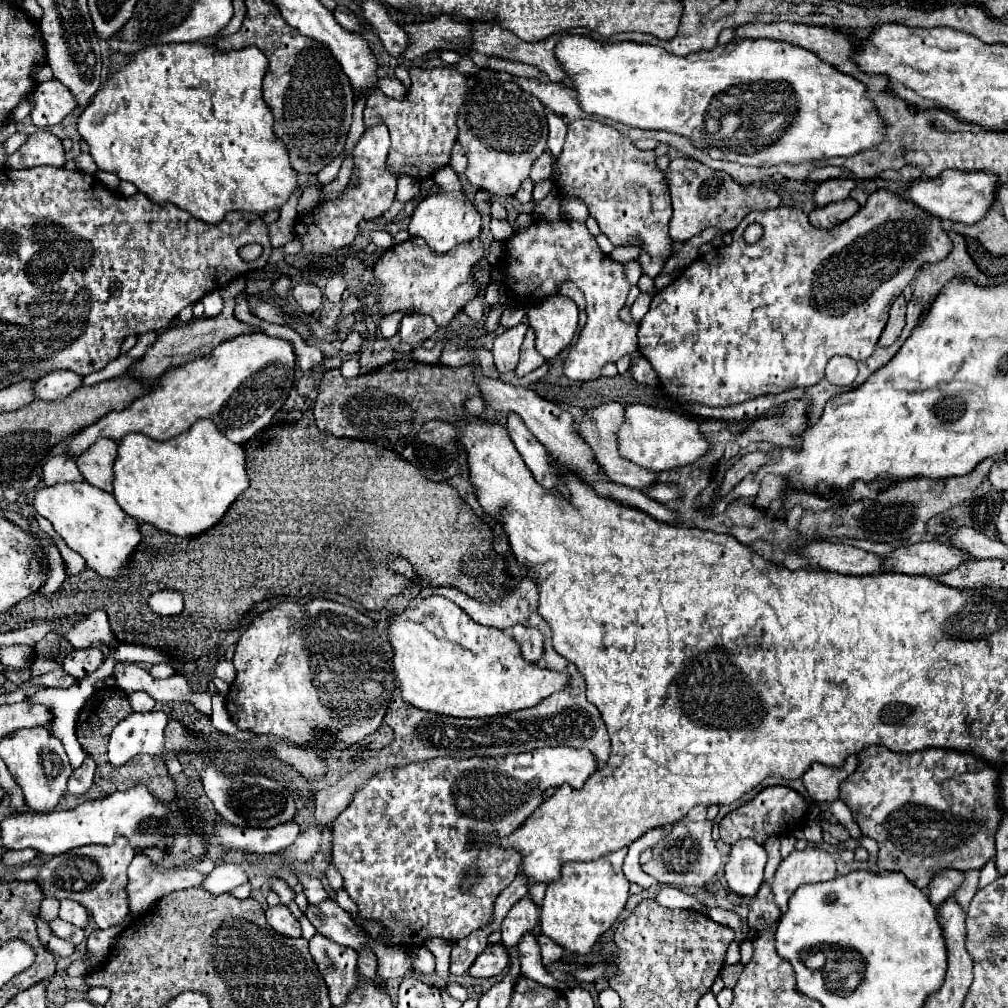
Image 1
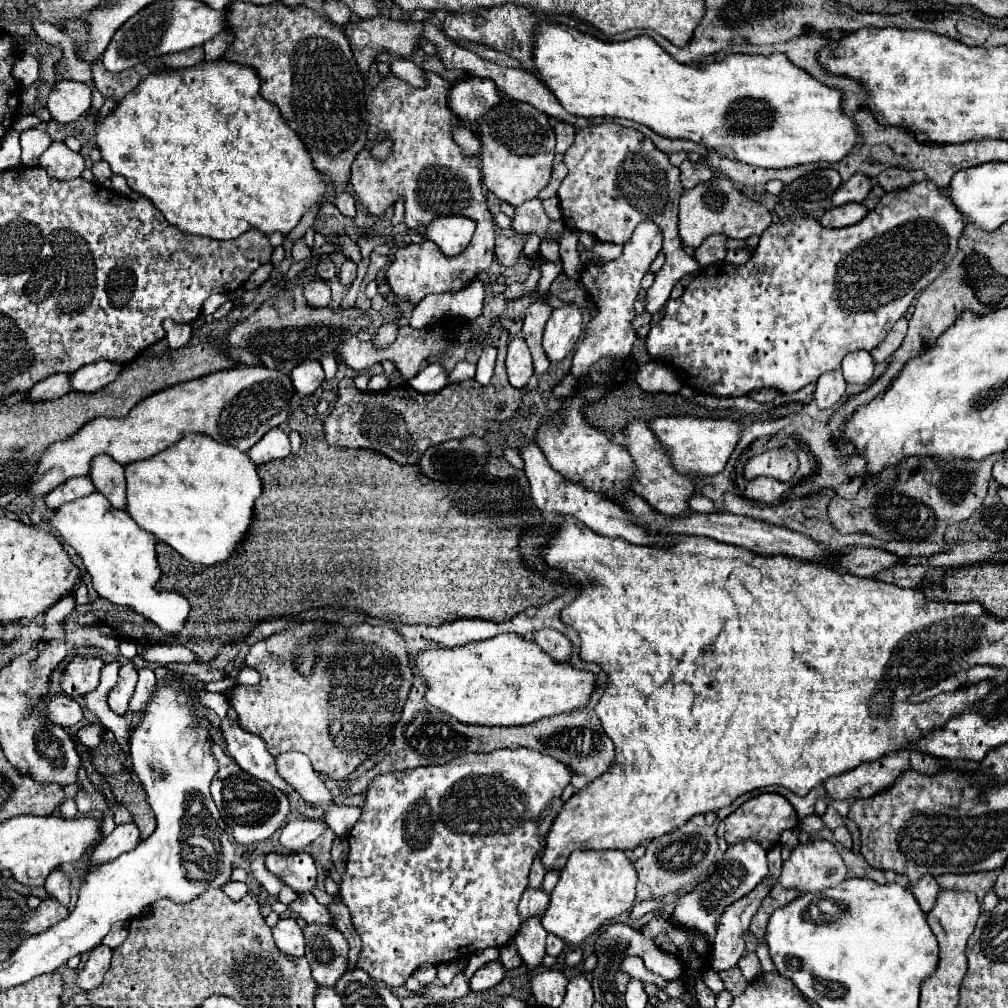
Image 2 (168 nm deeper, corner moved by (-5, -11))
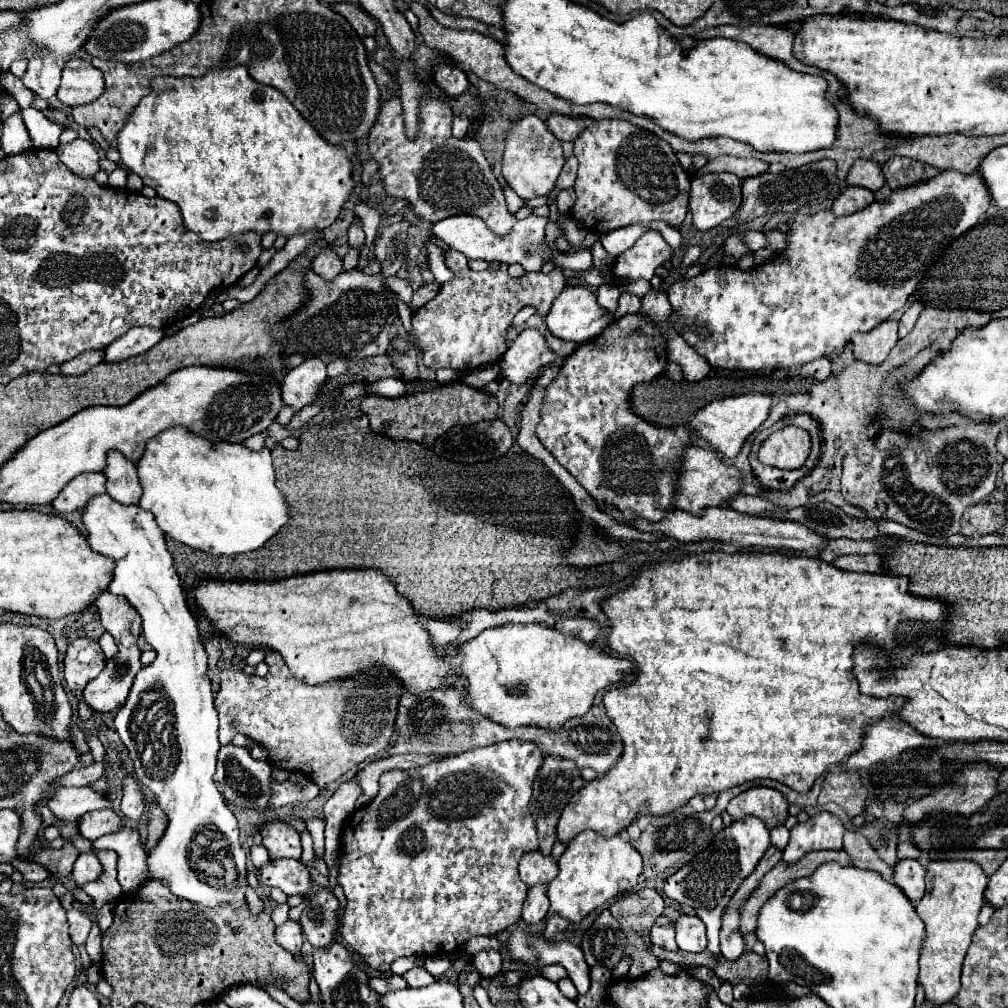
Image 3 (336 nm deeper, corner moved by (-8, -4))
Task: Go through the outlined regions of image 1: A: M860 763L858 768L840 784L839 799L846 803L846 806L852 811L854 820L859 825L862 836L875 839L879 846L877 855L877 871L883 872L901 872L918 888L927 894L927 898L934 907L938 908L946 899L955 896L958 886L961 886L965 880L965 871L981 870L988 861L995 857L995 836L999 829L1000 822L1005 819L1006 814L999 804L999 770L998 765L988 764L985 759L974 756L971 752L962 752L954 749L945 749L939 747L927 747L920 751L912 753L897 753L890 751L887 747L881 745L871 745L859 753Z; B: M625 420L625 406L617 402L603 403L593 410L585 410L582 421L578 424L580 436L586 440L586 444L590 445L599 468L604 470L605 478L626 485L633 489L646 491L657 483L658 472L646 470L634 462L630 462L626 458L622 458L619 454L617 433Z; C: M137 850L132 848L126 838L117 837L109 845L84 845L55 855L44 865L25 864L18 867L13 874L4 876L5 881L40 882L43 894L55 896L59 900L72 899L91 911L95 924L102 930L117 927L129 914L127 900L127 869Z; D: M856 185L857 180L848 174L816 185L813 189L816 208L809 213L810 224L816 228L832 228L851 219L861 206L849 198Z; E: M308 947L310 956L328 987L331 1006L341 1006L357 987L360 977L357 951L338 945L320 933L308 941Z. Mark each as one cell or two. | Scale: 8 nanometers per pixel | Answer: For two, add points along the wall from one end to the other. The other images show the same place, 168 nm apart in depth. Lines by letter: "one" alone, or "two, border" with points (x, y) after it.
A: two, border (964, 872), (951, 867), (938, 871), (928, 882), (926, 892)
B: one
C: one
D: two, border (848, 198), (828, 202), (824, 206), (816, 207)
E: one

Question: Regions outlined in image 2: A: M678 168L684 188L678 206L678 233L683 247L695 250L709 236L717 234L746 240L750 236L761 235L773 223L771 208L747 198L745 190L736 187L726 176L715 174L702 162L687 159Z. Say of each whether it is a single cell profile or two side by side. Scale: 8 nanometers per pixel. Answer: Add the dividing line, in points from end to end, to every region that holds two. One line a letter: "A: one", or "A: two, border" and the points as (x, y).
A: two, border (715, 174), (690, 188), (684, 189)

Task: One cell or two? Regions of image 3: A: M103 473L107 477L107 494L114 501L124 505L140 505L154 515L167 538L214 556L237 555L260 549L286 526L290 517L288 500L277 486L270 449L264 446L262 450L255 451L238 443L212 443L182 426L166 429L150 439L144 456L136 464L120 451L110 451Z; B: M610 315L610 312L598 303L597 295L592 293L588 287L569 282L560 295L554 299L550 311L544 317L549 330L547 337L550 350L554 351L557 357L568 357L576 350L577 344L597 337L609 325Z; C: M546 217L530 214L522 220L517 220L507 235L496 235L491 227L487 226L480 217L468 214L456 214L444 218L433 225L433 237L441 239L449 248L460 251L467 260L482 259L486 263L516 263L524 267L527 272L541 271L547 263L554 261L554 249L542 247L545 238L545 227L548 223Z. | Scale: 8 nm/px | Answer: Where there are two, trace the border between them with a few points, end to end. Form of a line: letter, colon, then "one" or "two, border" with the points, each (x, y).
A: two, border (136, 464), (137, 477), (142, 488), (142, 494), (138, 503)
B: two, border (548, 334), (553, 334), (563, 340), (572, 340), (576, 344)
C: one

